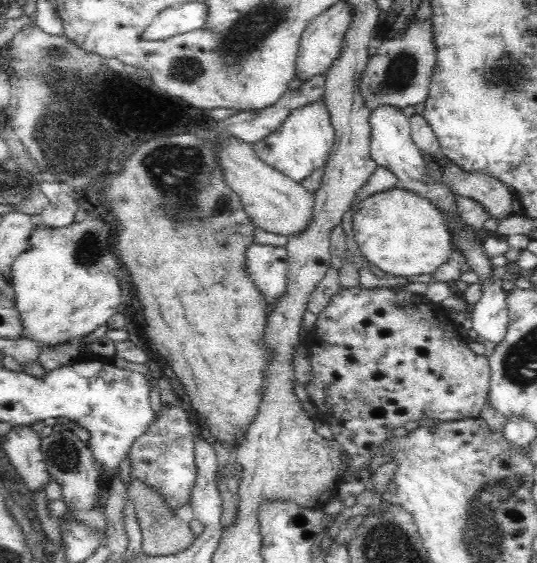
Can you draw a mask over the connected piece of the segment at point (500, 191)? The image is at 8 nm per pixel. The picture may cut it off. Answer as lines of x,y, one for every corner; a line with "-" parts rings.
449,162
449,168
442,170
443,183
450,186
454,195
475,200
497,222
507,220
512,212
512,192
497,178
483,173
464,172
459,165

